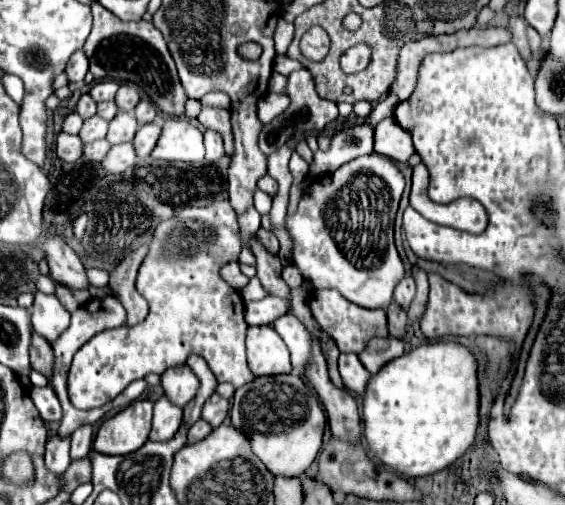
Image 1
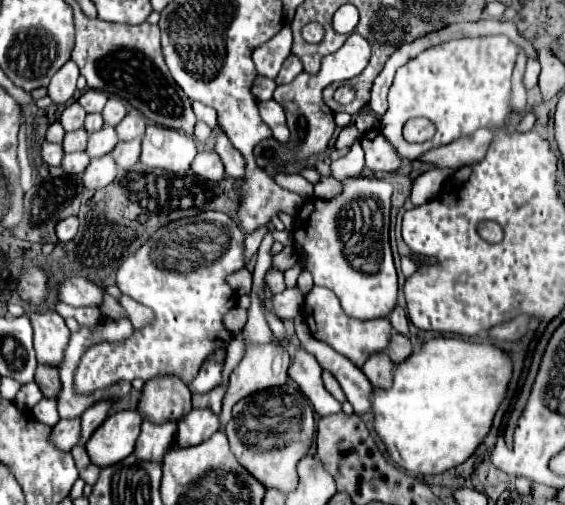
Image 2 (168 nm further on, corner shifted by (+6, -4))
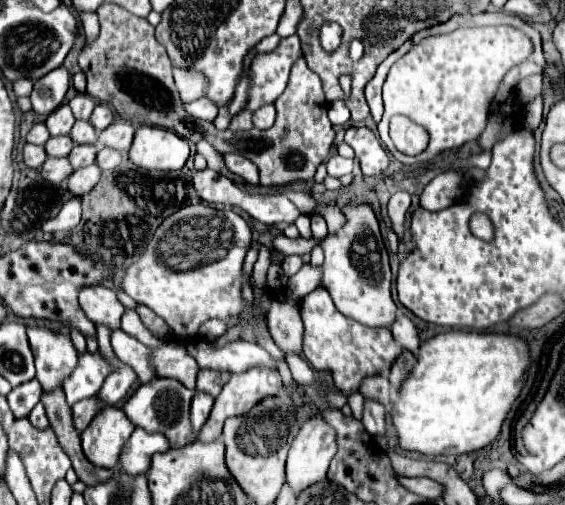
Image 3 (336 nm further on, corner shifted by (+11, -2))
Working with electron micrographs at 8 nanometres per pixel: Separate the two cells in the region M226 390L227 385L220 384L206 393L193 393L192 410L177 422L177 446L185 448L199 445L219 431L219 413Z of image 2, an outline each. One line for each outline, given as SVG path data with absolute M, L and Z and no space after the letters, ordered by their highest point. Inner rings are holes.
M220 384L206 393L193 393L191 398L193 408L212 409L212 412L219 414L226 390L227 385Z
M192 408L186 417L177 422L175 444L183 448L199 445L219 428L219 414L212 412L212 409Z

